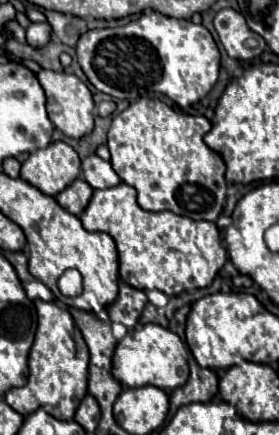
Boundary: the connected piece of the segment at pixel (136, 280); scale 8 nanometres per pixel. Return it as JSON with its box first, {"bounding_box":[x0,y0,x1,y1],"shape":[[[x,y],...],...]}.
{"bounding_box":[80,182,226,296],"shape":[[[124,182],[106,190],[94,190],[90,204],[80,216],[82,226],[88,232],[106,232],[114,238],[118,250],[118,274],[120,278],[138,290],[160,290],[166,296],[178,296],[184,290],[206,288],[226,262],[226,250],[222,246],[220,230],[214,222],[190,220],[174,212],[146,212],[136,202],[136,190]]]}

